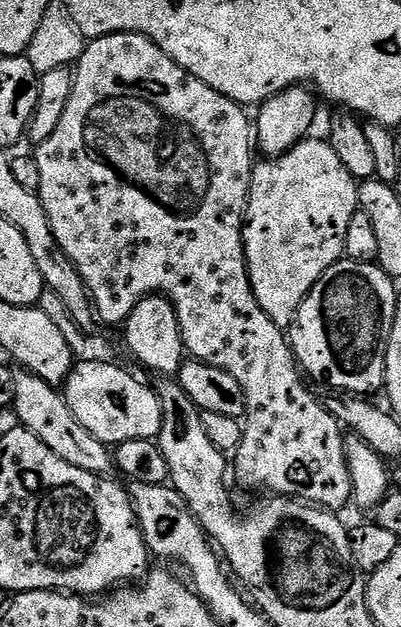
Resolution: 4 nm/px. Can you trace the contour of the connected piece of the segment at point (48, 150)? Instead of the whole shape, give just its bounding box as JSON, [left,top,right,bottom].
[35,34,352,512]

